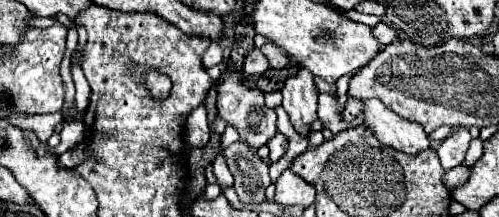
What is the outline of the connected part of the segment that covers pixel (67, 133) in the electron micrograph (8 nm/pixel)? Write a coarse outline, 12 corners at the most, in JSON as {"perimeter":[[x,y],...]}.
{"perimeter":[[81,121],[65,123],[61,143],[49,149],[51,155],[65,153],[71,145],[83,141]]}

